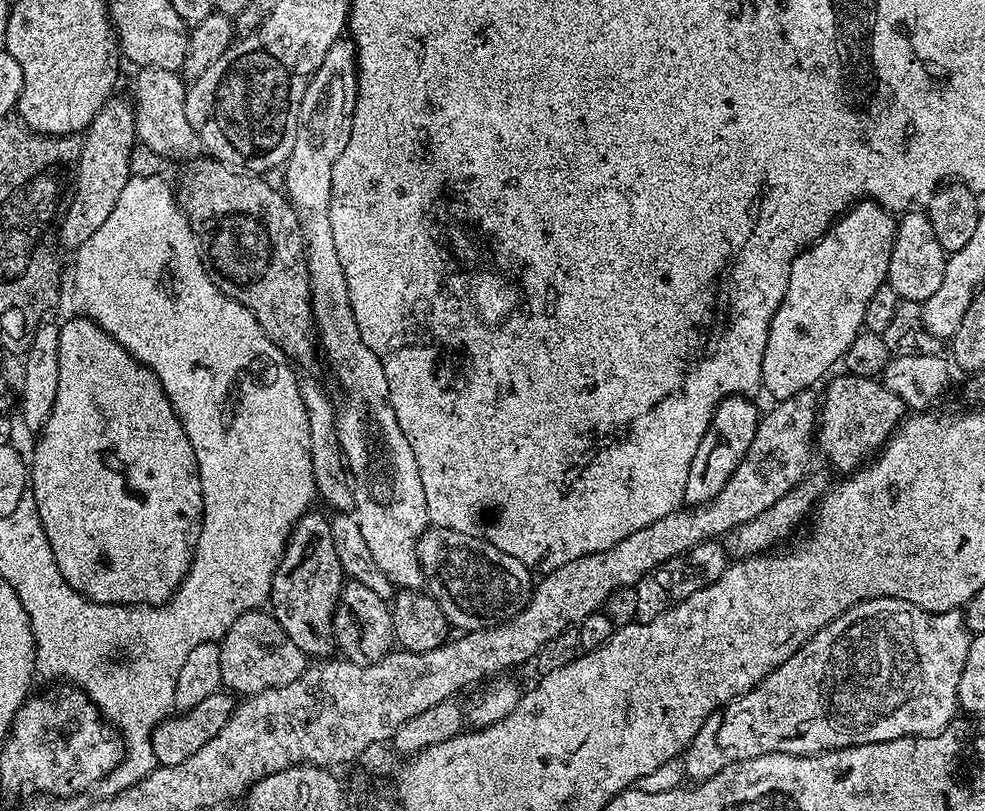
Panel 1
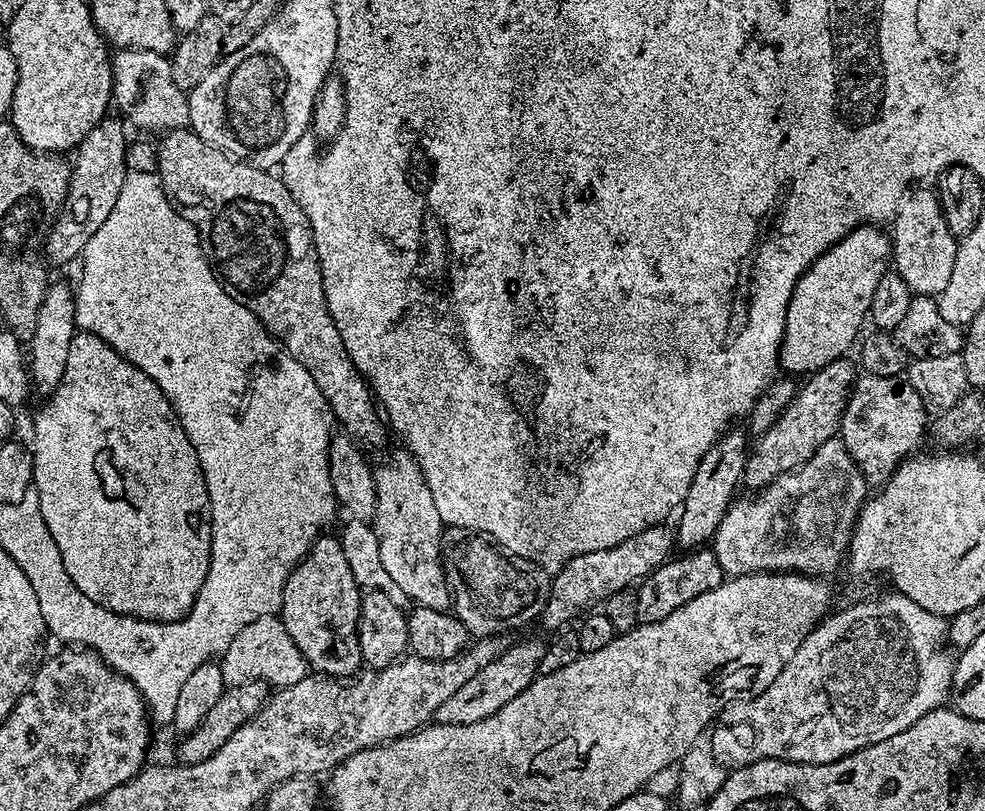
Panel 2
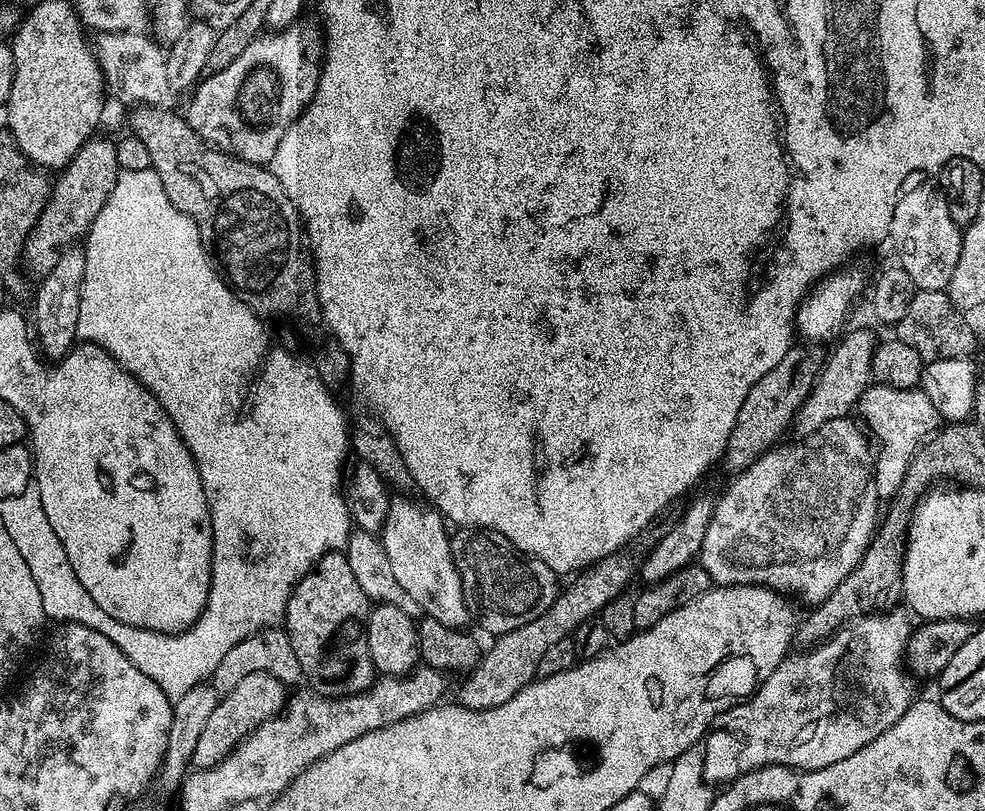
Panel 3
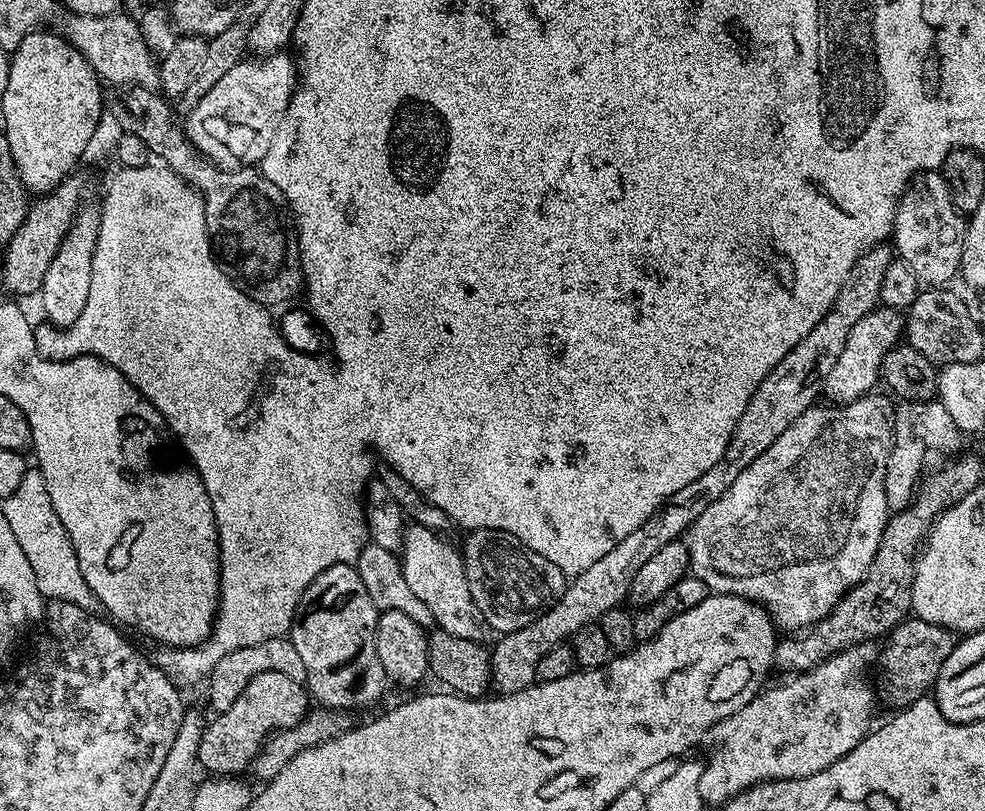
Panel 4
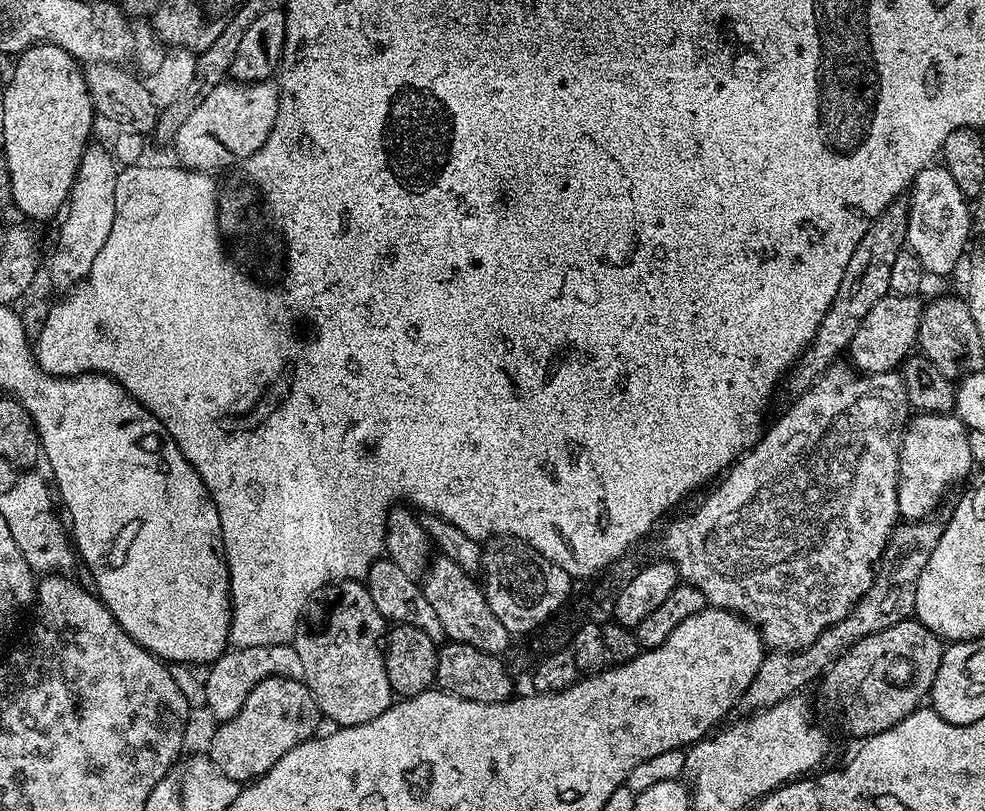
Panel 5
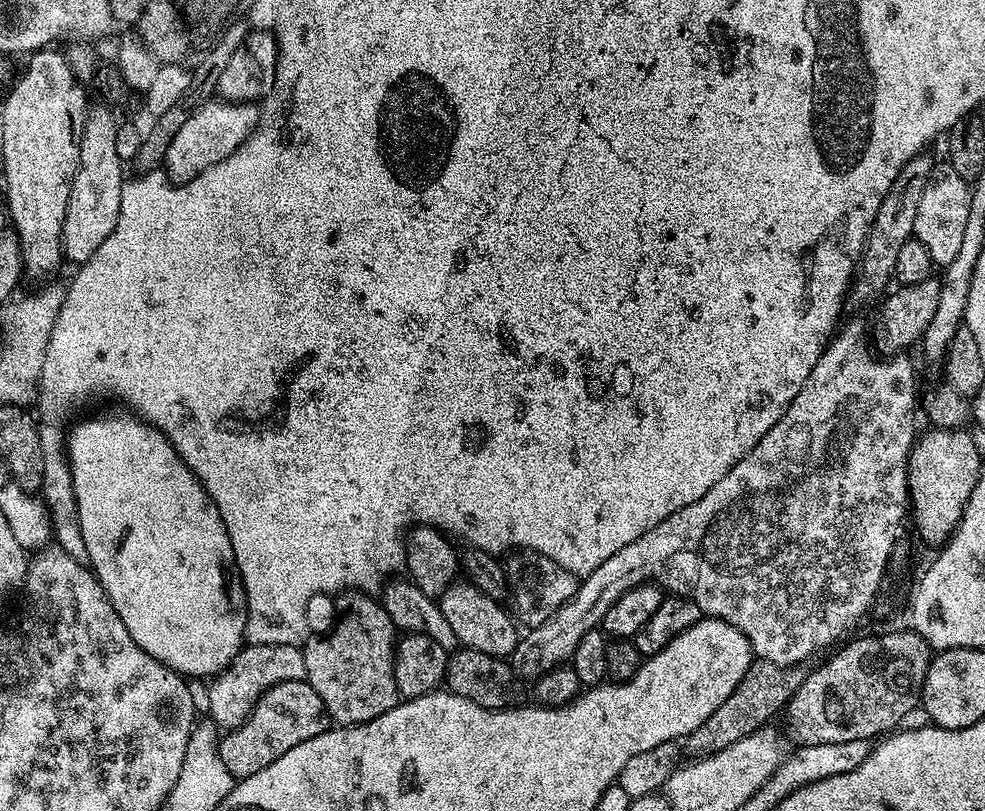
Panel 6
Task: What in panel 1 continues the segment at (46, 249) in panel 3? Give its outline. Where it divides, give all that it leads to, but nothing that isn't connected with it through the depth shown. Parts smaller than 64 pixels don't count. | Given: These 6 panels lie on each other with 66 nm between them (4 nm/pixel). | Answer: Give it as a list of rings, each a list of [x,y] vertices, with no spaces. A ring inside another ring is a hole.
[[[109,99],[101,106],[98,114],[89,122],[82,136],[80,145],[80,165],[76,171],[76,186],[72,199],[68,202],[68,212],[60,222],[58,240],[69,250],[75,250],[110,218],[110,210],[118,202],[118,194],[122,194],[122,186],[126,186],[129,176],[133,175],[132,151],[138,148],[136,139],[136,110],[131,103],[124,100]]]

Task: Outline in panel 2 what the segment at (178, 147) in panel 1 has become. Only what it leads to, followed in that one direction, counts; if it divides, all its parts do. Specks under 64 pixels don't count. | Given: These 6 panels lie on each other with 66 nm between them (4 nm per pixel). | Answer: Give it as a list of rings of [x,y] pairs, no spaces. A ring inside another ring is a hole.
[[[122,48],[112,56],[112,100],[129,125],[149,128],[155,134],[188,124],[188,92],[174,82],[171,59],[158,52]]]

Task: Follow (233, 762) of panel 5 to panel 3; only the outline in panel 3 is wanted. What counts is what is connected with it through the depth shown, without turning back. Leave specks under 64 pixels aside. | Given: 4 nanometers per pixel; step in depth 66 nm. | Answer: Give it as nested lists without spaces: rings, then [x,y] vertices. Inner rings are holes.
[[[246,674],[246,678],[242,678],[242,682],[234,686],[234,690],[223,693],[217,699],[214,714],[210,714],[202,735],[198,737],[198,746],[194,746],[191,767],[199,770],[218,766],[218,762],[228,757],[255,728],[262,726],[262,722],[284,711],[289,699],[289,689],[281,680],[274,678],[274,674]]]

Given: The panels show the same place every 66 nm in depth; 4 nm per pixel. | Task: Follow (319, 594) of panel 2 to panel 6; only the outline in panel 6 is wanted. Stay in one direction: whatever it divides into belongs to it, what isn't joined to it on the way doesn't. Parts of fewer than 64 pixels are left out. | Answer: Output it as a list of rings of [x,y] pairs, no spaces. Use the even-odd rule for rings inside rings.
[[[349,590],[339,593],[335,600],[336,621],[329,626],[328,632],[321,636],[309,635],[302,645],[306,658],[306,680],[310,686],[314,686],[314,690],[318,690],[318,698],[322,698],[329,717],[337,725],[365,724],[386,714],[386,710],[393,708],[401,699],[394,682],[398,629],[392,624],[390,616],[375,595]]]

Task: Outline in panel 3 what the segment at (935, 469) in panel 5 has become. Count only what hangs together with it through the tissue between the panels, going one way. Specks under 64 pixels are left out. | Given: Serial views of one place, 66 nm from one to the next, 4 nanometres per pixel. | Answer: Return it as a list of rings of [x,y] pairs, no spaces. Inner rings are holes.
[[[873,383],[860,396],[859,412],[859,419],[866,428],[868,423],[867,431],[874,440],[876,435],[876,440],[880,443],[880,452],[878,448],[874,456],[872,474],[872,481],[876,483],[876,493],[880,495],[881,501],[891,501],[906,478],[906,470],[910,466],[912,455],[925,438],[937,431],[942,420],[940,411],[919,387],[891,388],[888,384]]]

